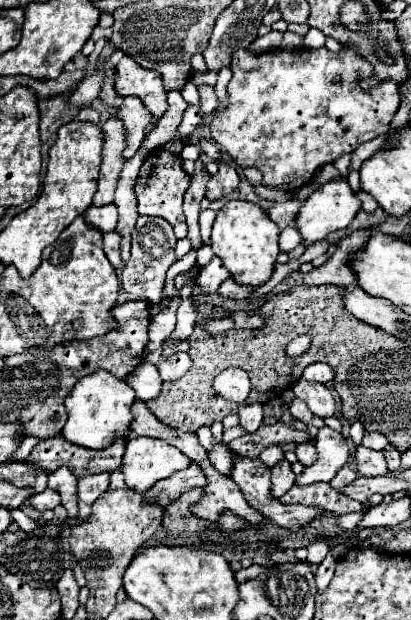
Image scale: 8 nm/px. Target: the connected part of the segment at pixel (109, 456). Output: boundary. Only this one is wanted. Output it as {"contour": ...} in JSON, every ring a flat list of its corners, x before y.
{"contour":[[45,439,33,447,27,463,41,467,45,473,53,473,65,465,75,477,87,477,103,471,115,471,121,465,123,453,125,441,121,439,105,451,81,449,77,445,69,445,65,439]]}

